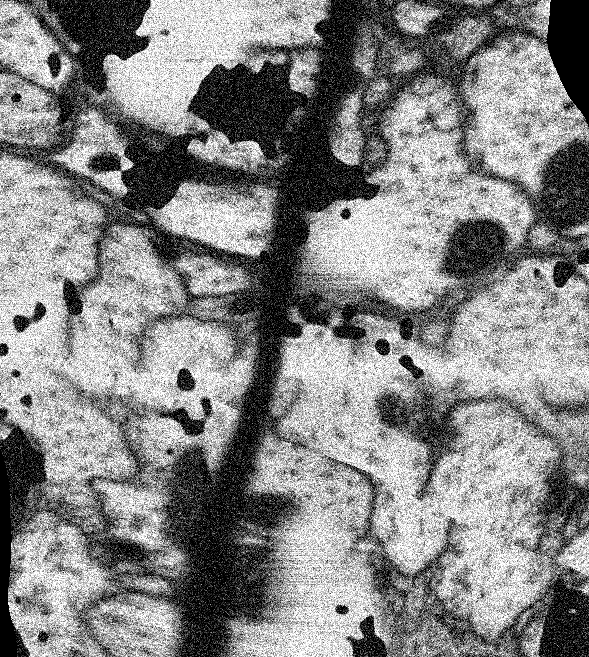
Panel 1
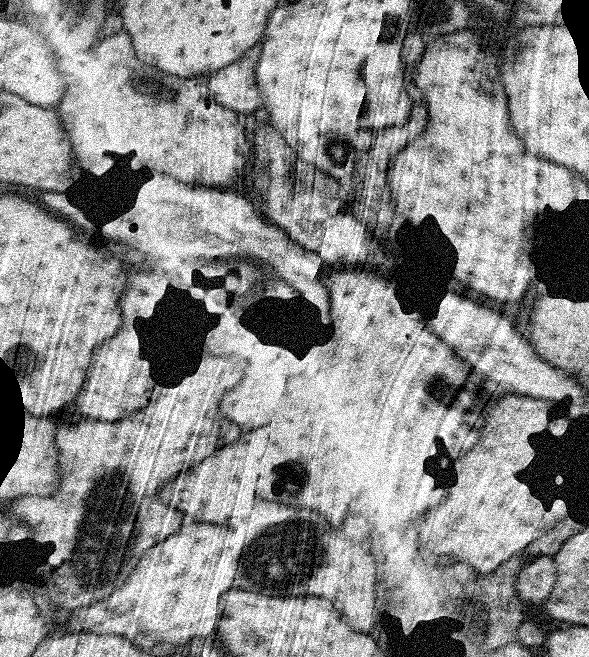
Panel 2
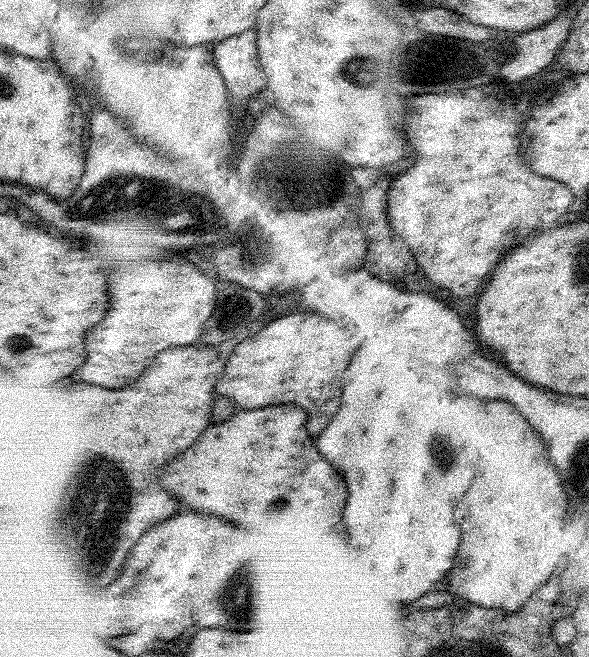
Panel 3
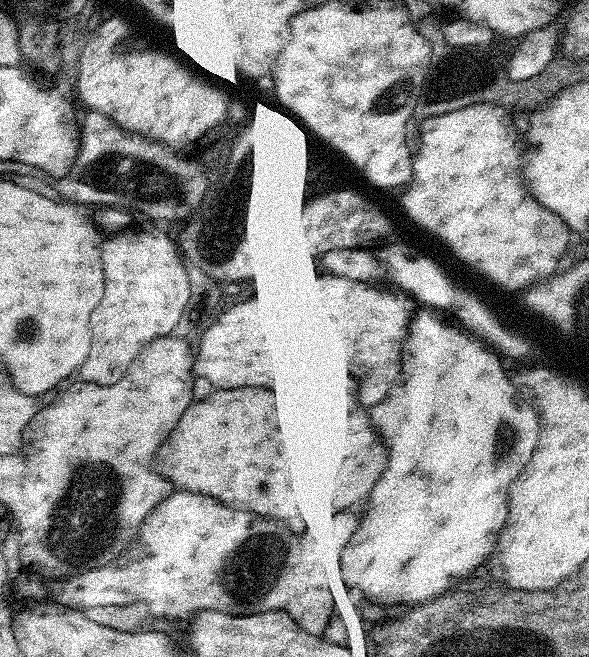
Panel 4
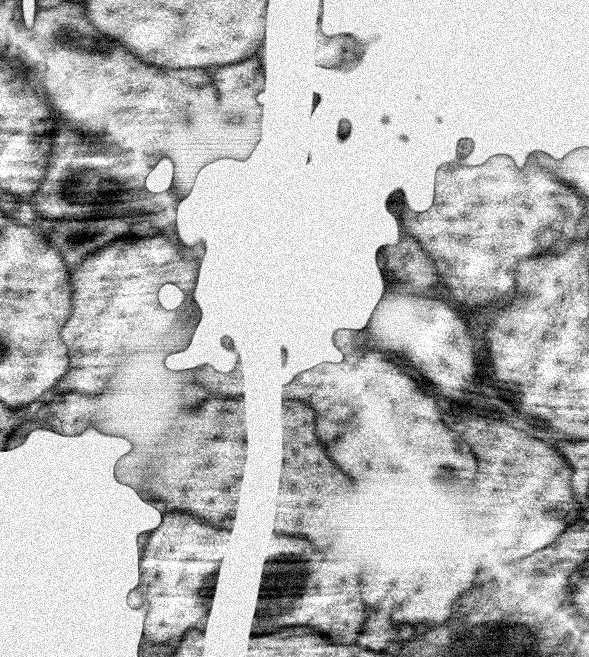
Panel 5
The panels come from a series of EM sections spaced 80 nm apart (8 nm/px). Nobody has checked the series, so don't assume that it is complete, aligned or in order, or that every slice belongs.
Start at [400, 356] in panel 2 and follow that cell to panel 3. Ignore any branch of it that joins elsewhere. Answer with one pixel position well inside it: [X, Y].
[391, 438]

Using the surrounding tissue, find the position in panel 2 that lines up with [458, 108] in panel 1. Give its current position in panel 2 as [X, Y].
[498, 79]

